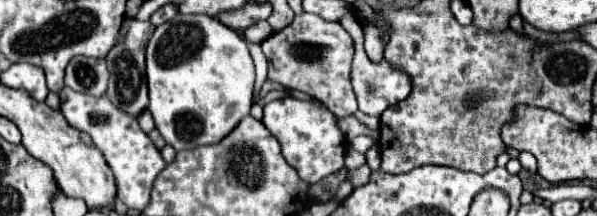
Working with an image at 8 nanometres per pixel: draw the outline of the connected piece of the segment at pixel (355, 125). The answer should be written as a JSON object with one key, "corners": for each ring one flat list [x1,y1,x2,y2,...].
{"corners":[[353,117,337,119,337,121,339,121,339,127,341,127,341,131,345,133,347,139,353,139,353,137,357,137,357,135,367,135,372,137,375,141,378,141,379,139,379,130,371,130,363,125,361,121,353,119]]}

